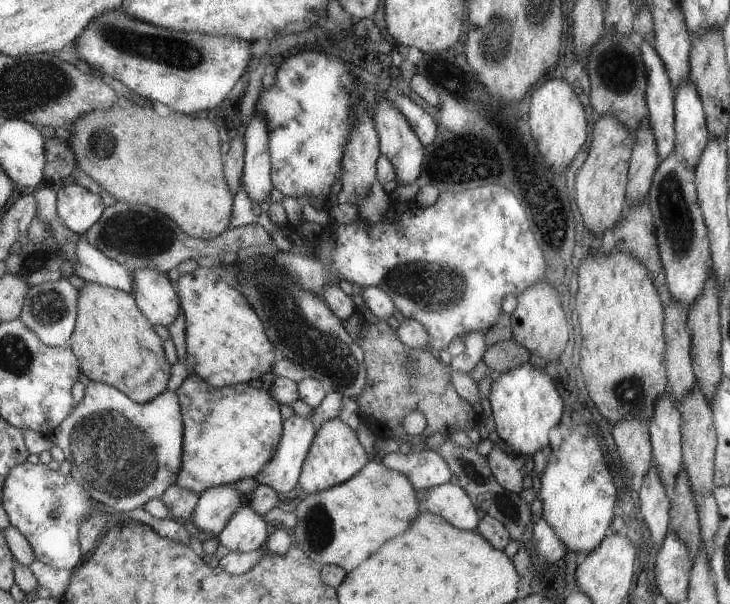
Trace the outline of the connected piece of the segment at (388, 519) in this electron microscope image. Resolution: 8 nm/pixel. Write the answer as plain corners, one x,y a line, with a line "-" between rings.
369,460
344,483
317,492
299,493
289,508
296,516
295,526
290,530
293,544
313,562
321,566
337,565
349,572
386,540
407,528
418,515
419,500
408,477

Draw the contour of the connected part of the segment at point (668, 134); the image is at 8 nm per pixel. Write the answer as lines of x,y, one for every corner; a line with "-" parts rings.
643,41
640,55
645,72
648,73
648,88
645,100
648,102
648,125
656,139
656,153
659,159
667,159
673,150
673,92
667,69
653,46

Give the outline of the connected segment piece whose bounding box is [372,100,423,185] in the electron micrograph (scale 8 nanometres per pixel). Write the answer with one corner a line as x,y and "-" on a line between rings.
388,100
373,107
372,122
379,136
380,154
388,157
396,171
396,184
415,182
423,160
423,145
411,125

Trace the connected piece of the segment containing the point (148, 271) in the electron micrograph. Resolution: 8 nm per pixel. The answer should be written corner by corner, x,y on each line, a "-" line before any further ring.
149,267
132,272
132,295
137,308
148,317
149,322
169,326
179,312
180,302
173,292
169,278
161,271

